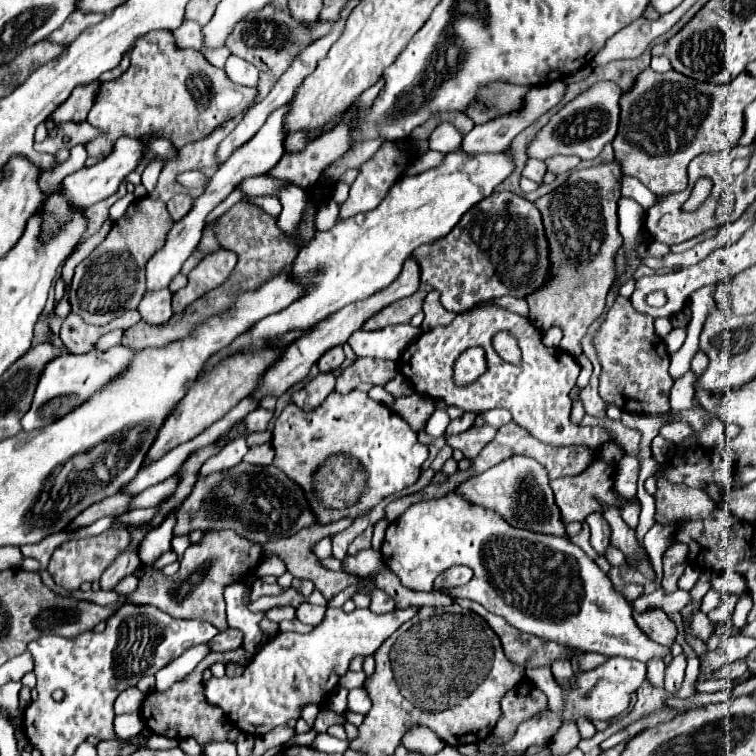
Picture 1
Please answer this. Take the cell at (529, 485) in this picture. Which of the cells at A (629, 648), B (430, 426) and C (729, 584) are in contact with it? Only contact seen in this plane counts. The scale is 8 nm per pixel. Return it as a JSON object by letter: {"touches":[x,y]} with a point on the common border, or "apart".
{"A":{"touches":[505,519]},"B":"apart","C":"apart"}

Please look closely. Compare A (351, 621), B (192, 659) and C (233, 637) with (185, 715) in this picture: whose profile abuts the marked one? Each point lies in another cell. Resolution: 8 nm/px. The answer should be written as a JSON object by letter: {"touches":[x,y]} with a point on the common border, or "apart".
{"A":{"touches":[213,705]},"B":{"touches":[184,677]},"C":{"touches":[225,651]}}

